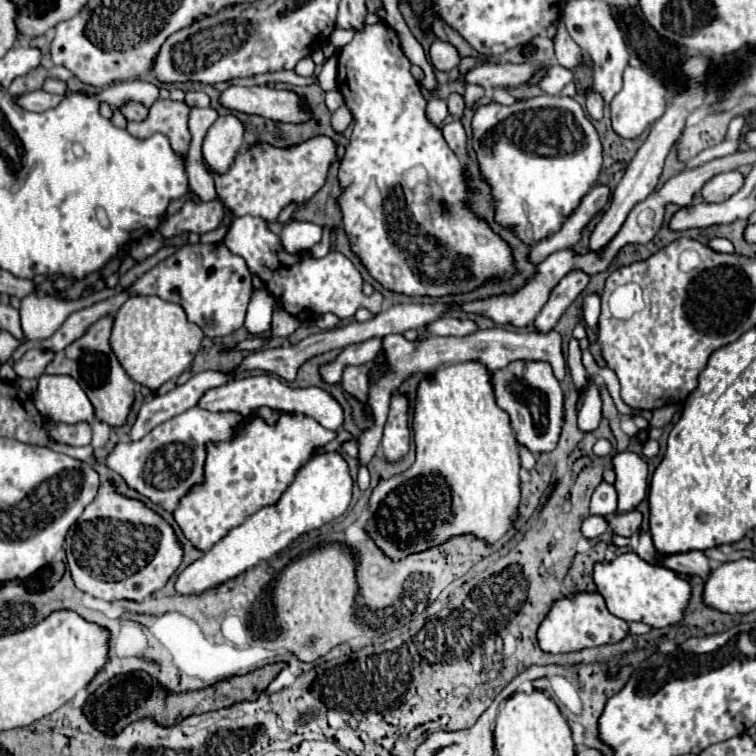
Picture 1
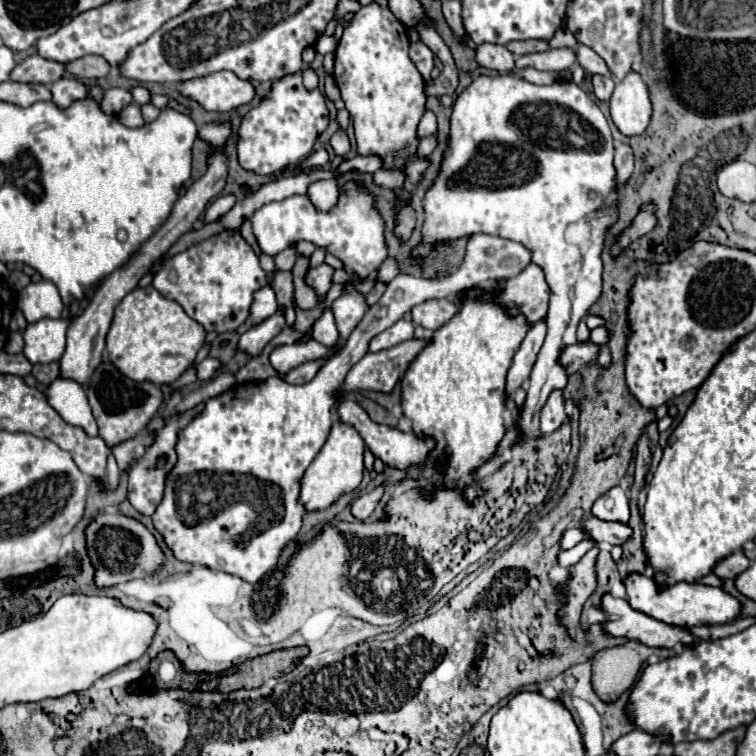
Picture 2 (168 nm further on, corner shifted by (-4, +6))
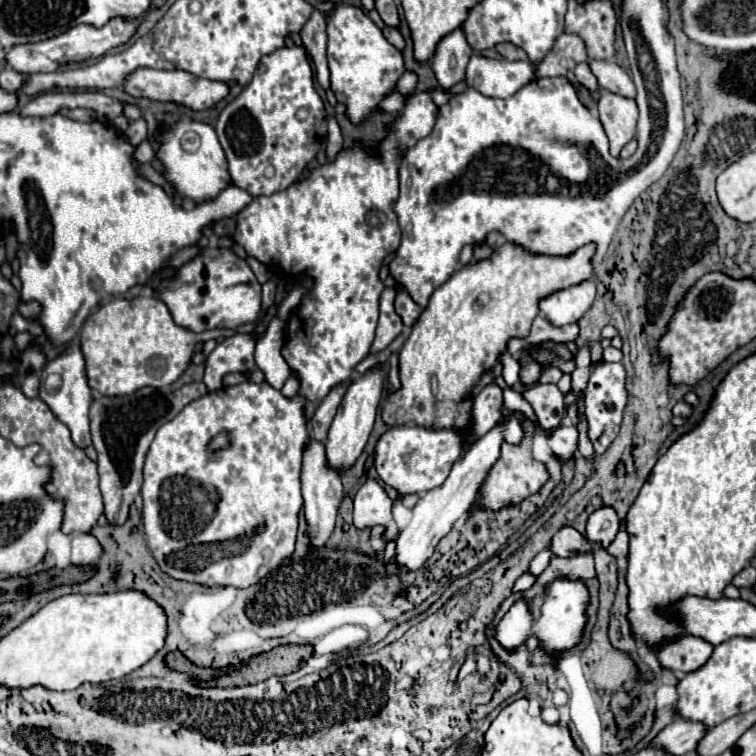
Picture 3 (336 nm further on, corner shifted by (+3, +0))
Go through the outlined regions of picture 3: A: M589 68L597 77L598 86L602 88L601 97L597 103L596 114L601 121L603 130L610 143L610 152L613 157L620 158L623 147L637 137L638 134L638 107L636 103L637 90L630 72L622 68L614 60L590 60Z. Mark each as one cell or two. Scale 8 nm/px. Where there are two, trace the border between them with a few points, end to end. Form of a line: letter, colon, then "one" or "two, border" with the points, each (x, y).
A: two, border (602, 90), (609, 90), (635, 100)

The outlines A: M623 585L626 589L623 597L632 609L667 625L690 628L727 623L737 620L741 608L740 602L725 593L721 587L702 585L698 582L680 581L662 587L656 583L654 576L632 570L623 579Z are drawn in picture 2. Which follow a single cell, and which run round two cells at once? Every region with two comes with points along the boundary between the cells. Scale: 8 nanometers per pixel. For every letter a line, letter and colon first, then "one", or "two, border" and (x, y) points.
A: one

